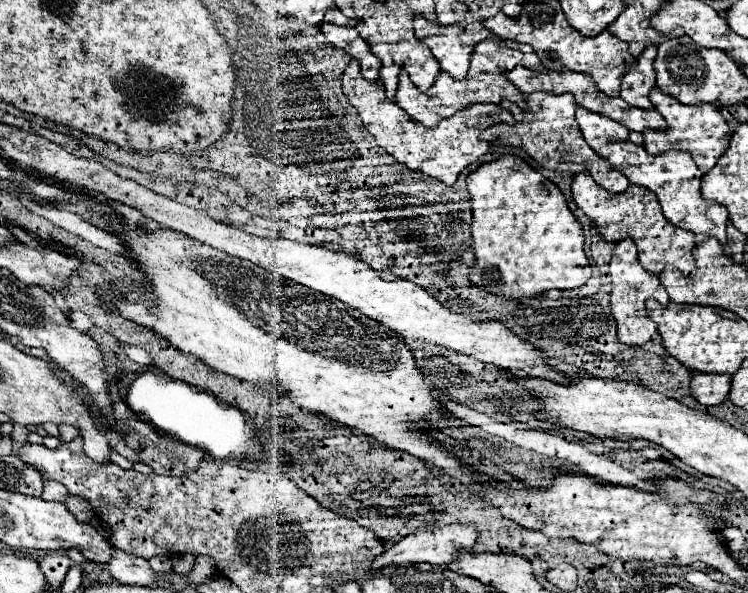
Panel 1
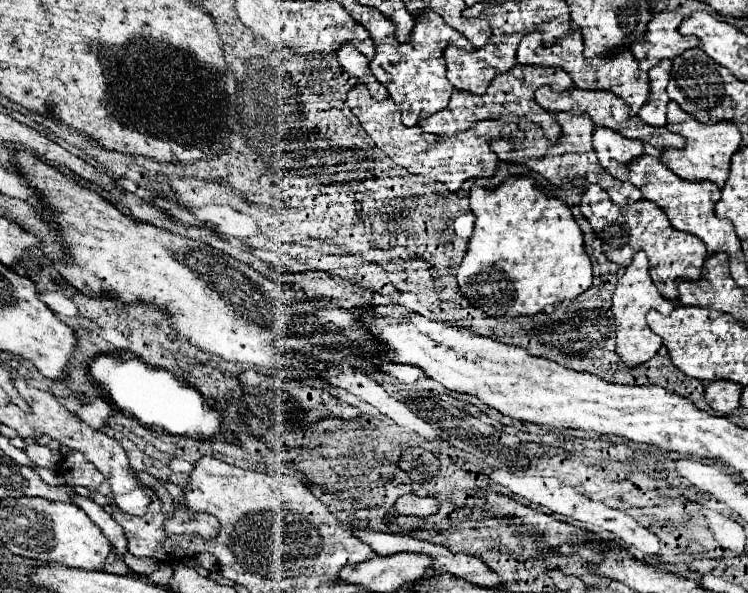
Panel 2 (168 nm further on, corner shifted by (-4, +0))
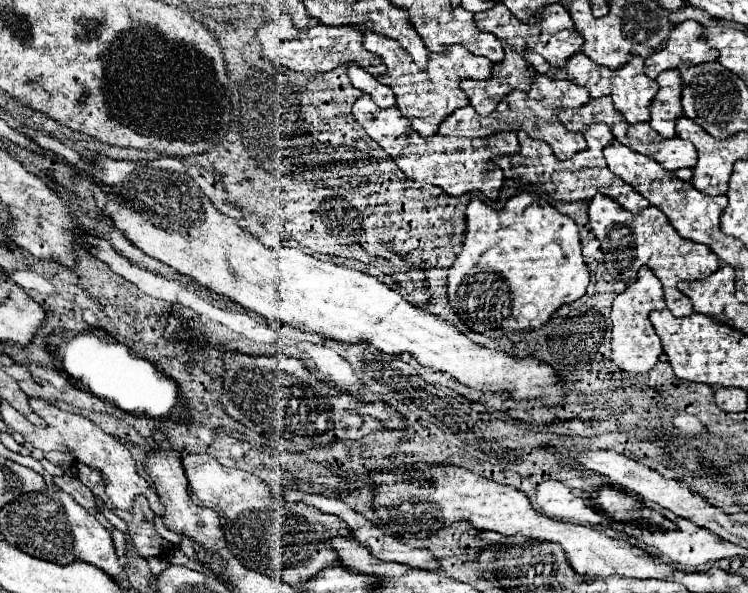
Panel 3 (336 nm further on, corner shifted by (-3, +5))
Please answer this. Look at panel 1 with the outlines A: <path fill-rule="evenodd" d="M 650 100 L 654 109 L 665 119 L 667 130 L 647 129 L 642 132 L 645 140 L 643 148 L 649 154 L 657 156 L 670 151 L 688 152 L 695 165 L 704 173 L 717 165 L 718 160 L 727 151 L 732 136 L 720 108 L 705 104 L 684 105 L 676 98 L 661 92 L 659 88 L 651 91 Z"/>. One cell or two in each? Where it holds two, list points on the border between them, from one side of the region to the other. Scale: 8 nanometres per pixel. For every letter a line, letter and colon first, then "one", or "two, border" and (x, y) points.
A: one

